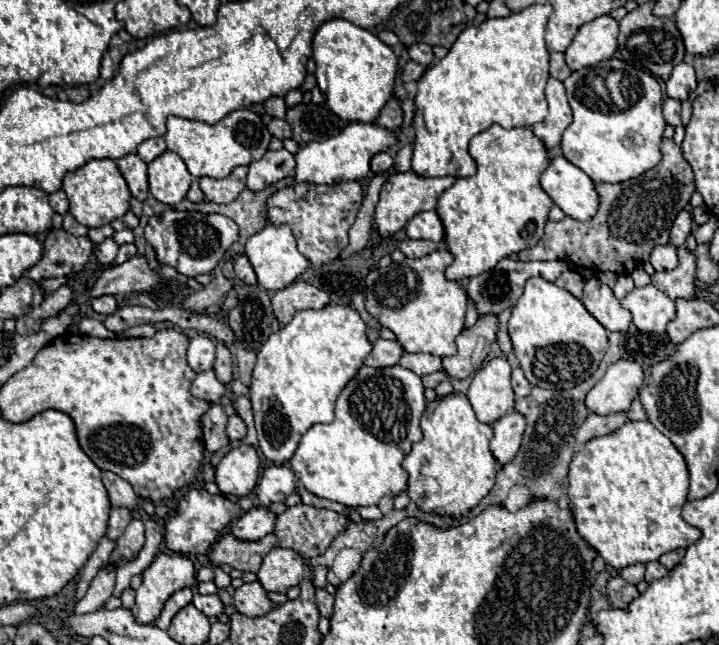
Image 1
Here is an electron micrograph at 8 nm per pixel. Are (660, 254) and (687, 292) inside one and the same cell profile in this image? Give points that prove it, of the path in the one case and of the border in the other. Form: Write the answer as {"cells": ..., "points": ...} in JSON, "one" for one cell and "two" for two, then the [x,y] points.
{"cells":"two","points":[[656,272],[672,271],[672,269],[675,269],[678,266],[679,261],[677,256],[677,248]]}

